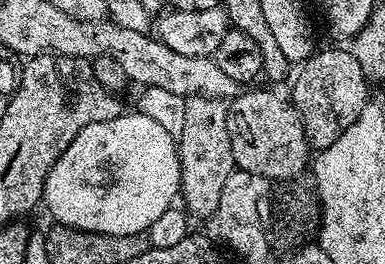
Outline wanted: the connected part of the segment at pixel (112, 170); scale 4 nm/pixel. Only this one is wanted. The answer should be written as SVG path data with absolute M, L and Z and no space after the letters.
M123 112L112 120L88 124L88 128L81 130L76 140L72 140L72 144L64 148L64 152L48 172L42 202L50 209L57 225L124 236L149 231L152 223L165 210L175 205L181 189L182 169L176 138L169 135L149 116L137 112Z

